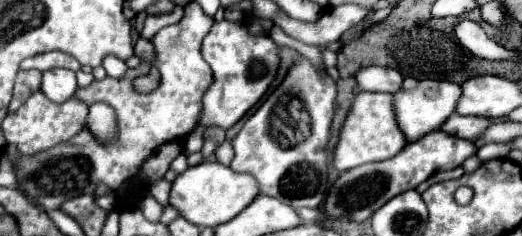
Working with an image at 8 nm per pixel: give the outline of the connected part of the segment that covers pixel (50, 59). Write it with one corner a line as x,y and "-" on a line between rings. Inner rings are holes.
64,51
42,53
42,55
36,55
36,57
24,59
20,63
20,69
42,69
42,71
48,71
52,67
64,67
64,69
77,72
82,66
72,55
68,55

